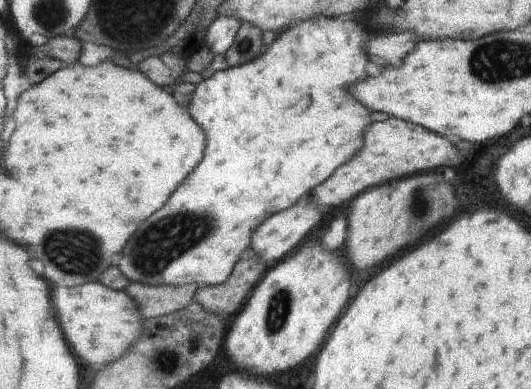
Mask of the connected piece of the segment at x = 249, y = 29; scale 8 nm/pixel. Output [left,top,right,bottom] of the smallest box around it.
[225,22,263,67]

